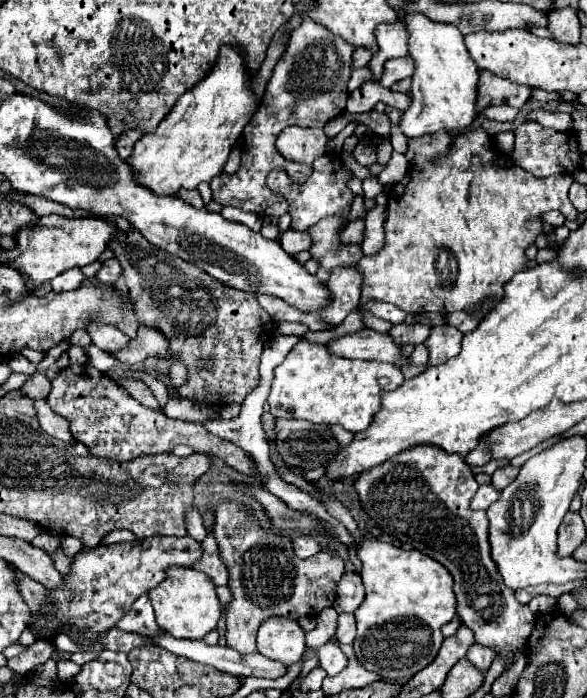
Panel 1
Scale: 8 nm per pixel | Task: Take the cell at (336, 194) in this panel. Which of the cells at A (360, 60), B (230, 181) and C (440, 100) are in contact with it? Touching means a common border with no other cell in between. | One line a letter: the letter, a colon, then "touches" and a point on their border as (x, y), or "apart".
A: apart
B: touches (290, 179)
C: apart

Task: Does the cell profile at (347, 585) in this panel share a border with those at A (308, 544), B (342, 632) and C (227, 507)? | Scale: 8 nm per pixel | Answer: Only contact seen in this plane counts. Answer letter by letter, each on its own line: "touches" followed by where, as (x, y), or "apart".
A: apart
B: touches (347, 612)
C: touches (336, 589)

